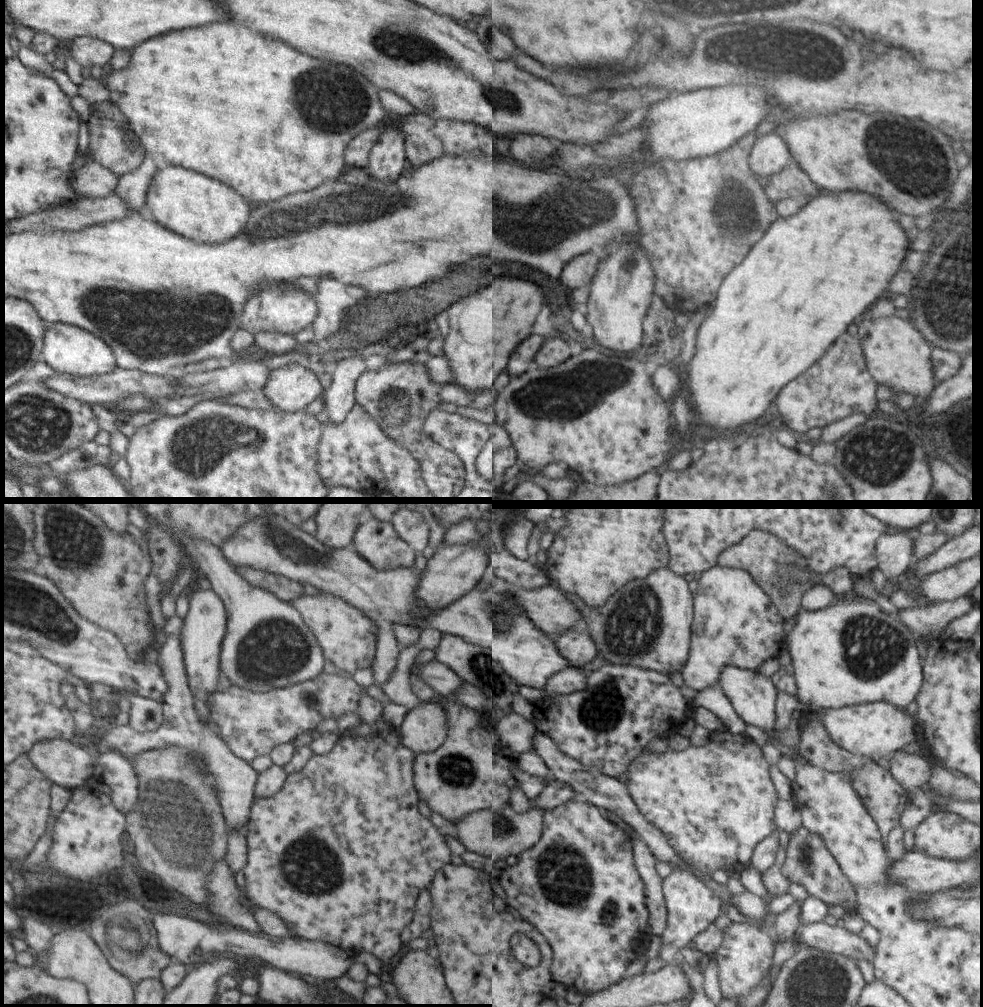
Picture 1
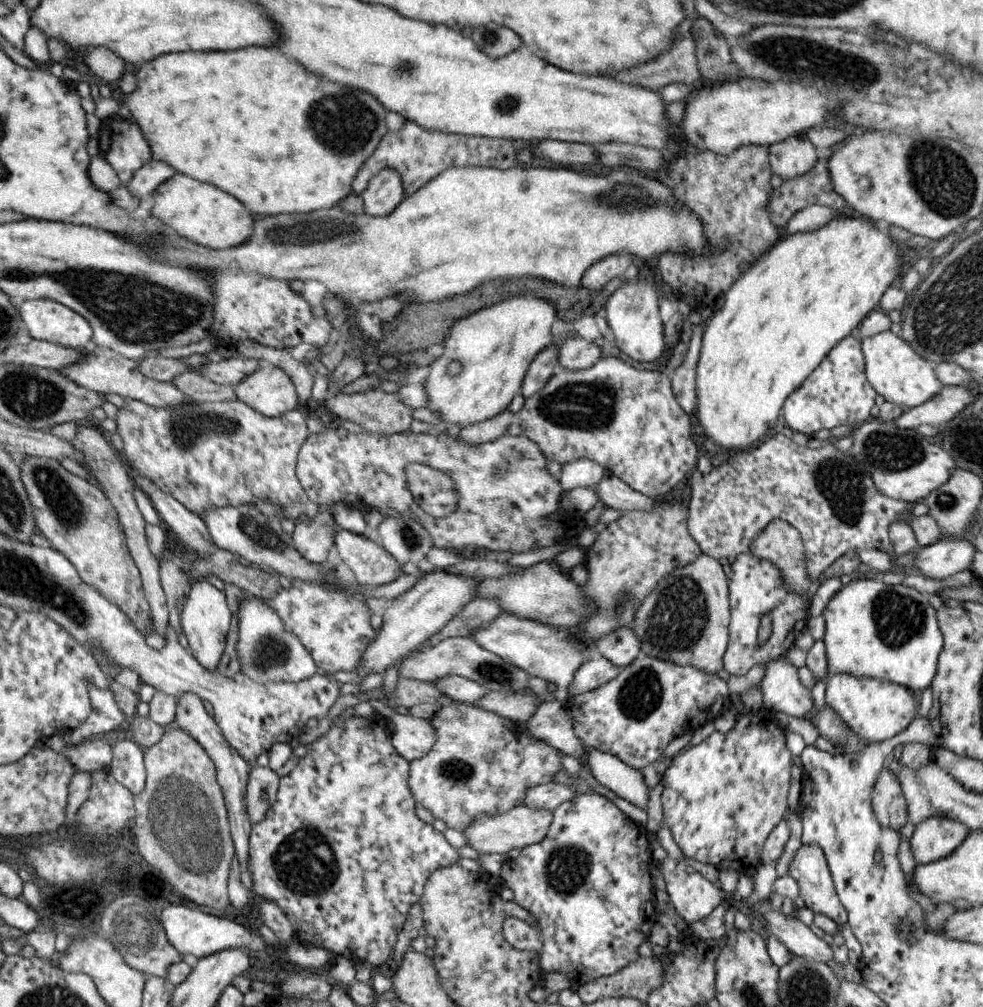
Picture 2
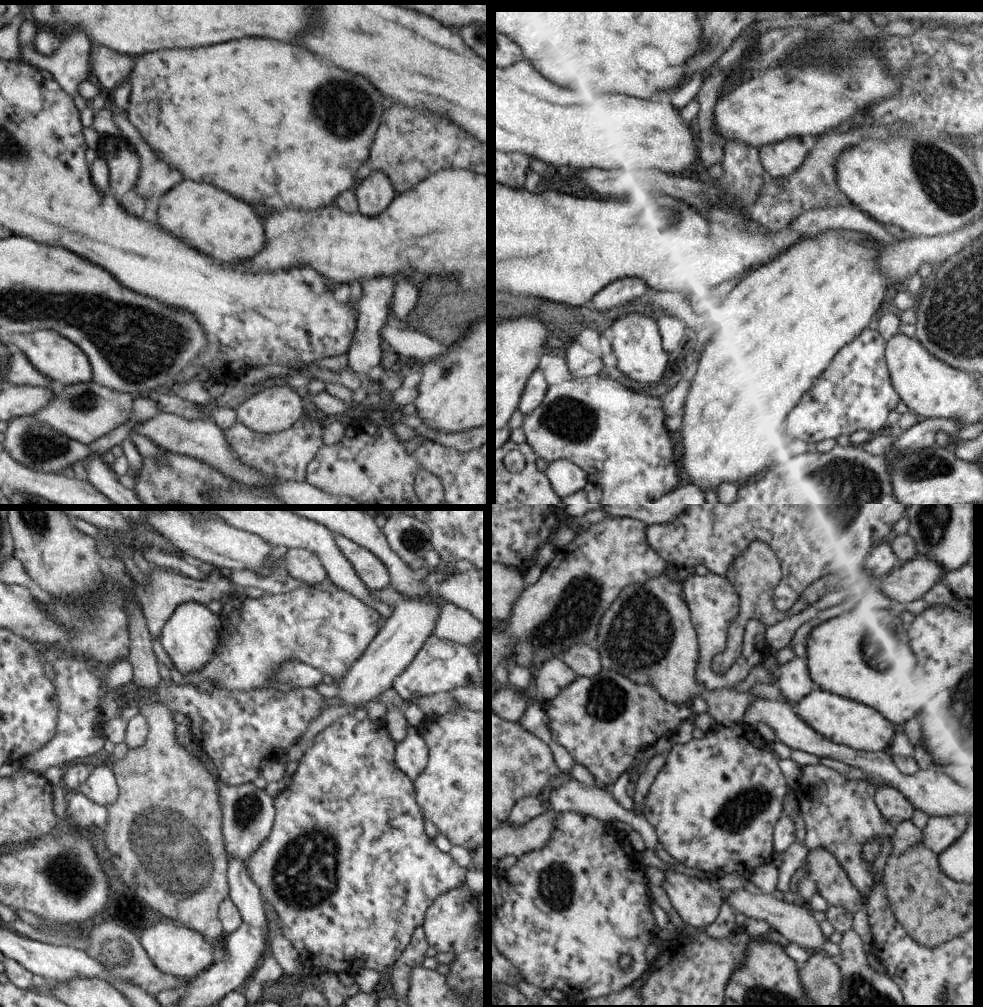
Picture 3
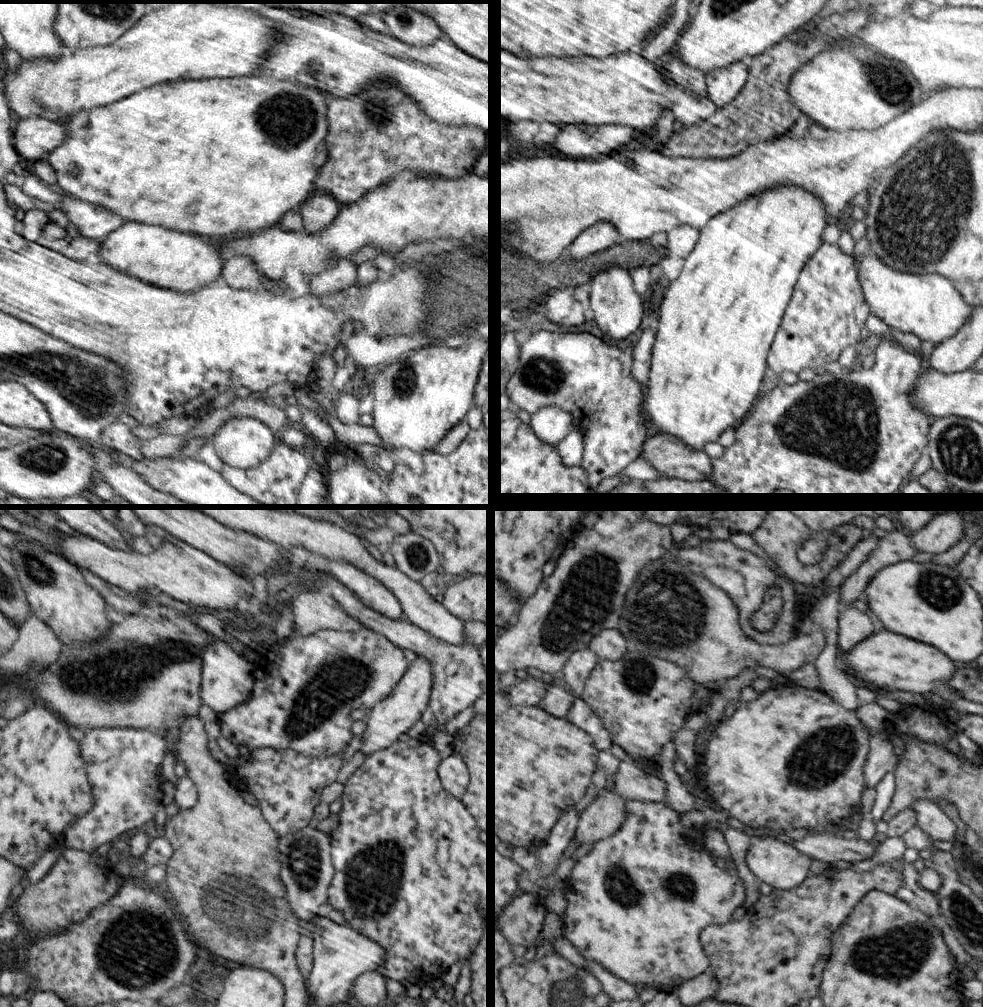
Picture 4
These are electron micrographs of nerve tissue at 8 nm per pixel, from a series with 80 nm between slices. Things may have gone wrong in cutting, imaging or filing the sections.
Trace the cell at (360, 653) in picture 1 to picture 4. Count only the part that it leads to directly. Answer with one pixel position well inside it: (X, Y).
(304, 691)

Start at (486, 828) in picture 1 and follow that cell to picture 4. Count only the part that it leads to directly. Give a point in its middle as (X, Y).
(603, 816)

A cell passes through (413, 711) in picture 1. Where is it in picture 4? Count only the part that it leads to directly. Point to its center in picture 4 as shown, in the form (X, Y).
(452, 775)

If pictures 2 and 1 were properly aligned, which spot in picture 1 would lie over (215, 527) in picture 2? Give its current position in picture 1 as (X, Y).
(220, 536)

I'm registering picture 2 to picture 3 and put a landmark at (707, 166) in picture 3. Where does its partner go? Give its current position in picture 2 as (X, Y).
(711, 154)

